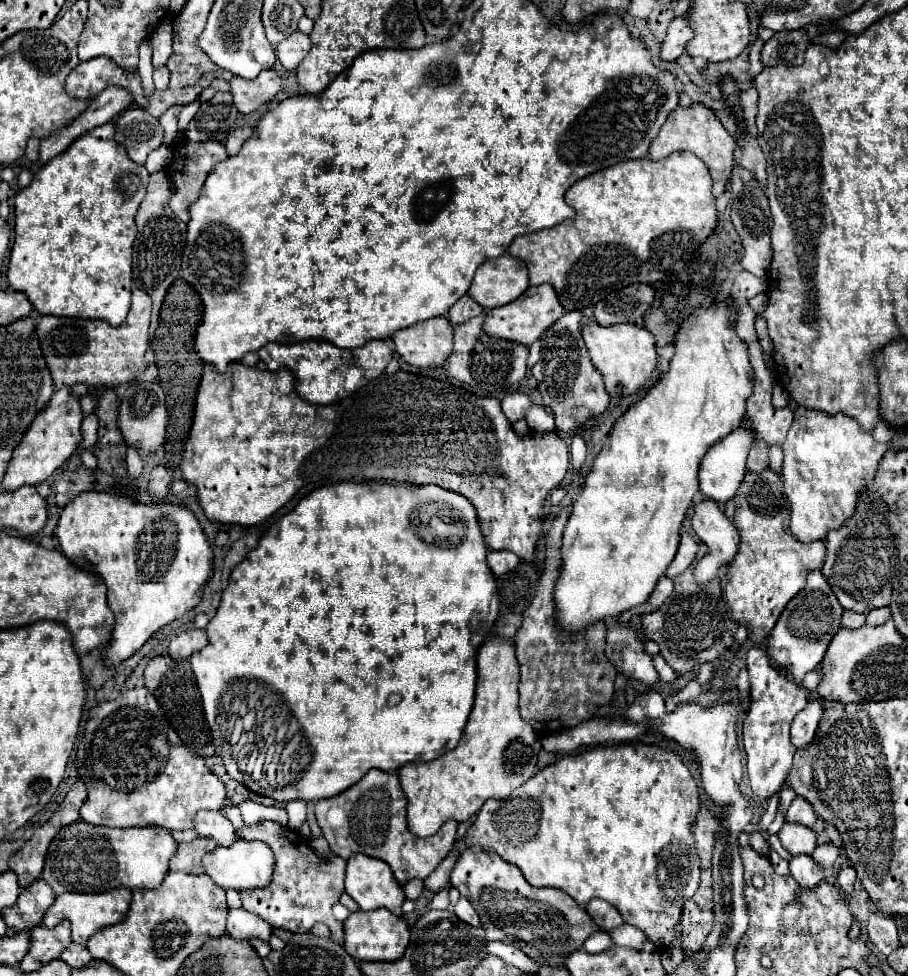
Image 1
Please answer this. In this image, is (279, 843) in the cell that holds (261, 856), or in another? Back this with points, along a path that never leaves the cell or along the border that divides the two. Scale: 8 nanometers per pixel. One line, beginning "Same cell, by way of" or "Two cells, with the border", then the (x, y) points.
Two cells, with the border (237, 840), (261, 841), (270, 847), (275, 859), (272, 880), (267, 887), (247, 889), (239, 892)

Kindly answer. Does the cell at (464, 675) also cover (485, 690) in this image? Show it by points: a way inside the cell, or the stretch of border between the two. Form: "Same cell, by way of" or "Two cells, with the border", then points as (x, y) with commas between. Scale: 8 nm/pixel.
Two cells, with the border (460, 739), (474, 706), (477, 679), (476, 651), (479, 644), (482, 644), (485, 638), (489, 637), (489, 634), (494, 633)

